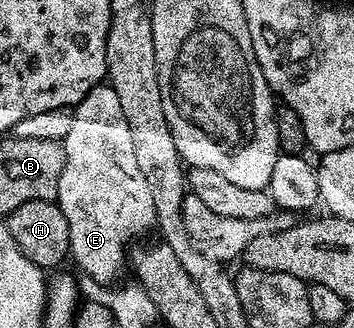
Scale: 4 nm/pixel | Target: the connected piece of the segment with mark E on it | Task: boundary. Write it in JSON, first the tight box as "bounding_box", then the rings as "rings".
{"bounding_box":[56,84,158,284],"rings":[[[109,84],[93,86],[73,107],[72,113],[72,129],[64,139],[66,163],[64,172],[60,172],[60,188],[56,199],[58,207],[64,212],[64,220],[68,220],[69,257],[72,262],[74,258],[75,264],[83,270],[83,275],[103,284],[114,284],[121,279],[118,277],[122,269],[127,269],[128,247],[132,240],[141,239],[138,238],[141,234],[155,229],[158,220],[156,204],[152,200],[152,188],[148,188],[148,180],[144,172],[140,172],[140,164],[136,164],[132,131],[128,128],[128,120],[124,120],[120,99],[113,88]]]}

